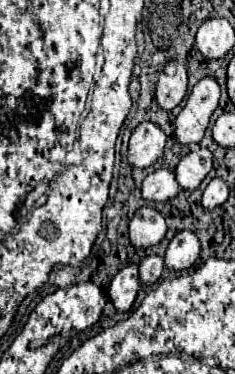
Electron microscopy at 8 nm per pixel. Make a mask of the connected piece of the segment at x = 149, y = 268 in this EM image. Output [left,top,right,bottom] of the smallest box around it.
[139,255,163,285]

